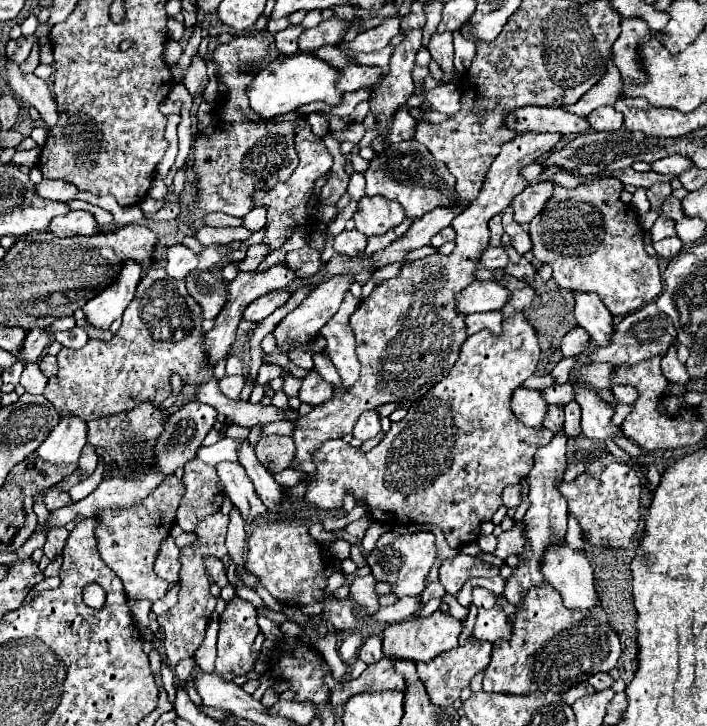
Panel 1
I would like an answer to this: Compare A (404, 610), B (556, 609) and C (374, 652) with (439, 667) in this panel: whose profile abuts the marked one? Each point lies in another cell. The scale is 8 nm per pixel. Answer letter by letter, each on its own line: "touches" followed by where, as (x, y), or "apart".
A: apart
B: touches (491, 657)
C: apart

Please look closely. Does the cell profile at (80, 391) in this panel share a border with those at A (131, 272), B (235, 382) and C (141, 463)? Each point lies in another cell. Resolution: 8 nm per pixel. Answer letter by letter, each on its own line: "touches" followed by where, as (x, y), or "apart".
A: touches (134, 293)
B: touches (224, 393)
C: touches (124, 410)

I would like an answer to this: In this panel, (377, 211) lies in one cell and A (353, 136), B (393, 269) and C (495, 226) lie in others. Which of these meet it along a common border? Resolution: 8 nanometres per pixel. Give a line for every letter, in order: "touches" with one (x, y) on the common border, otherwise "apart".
A: apart
B: apart
C: apart

